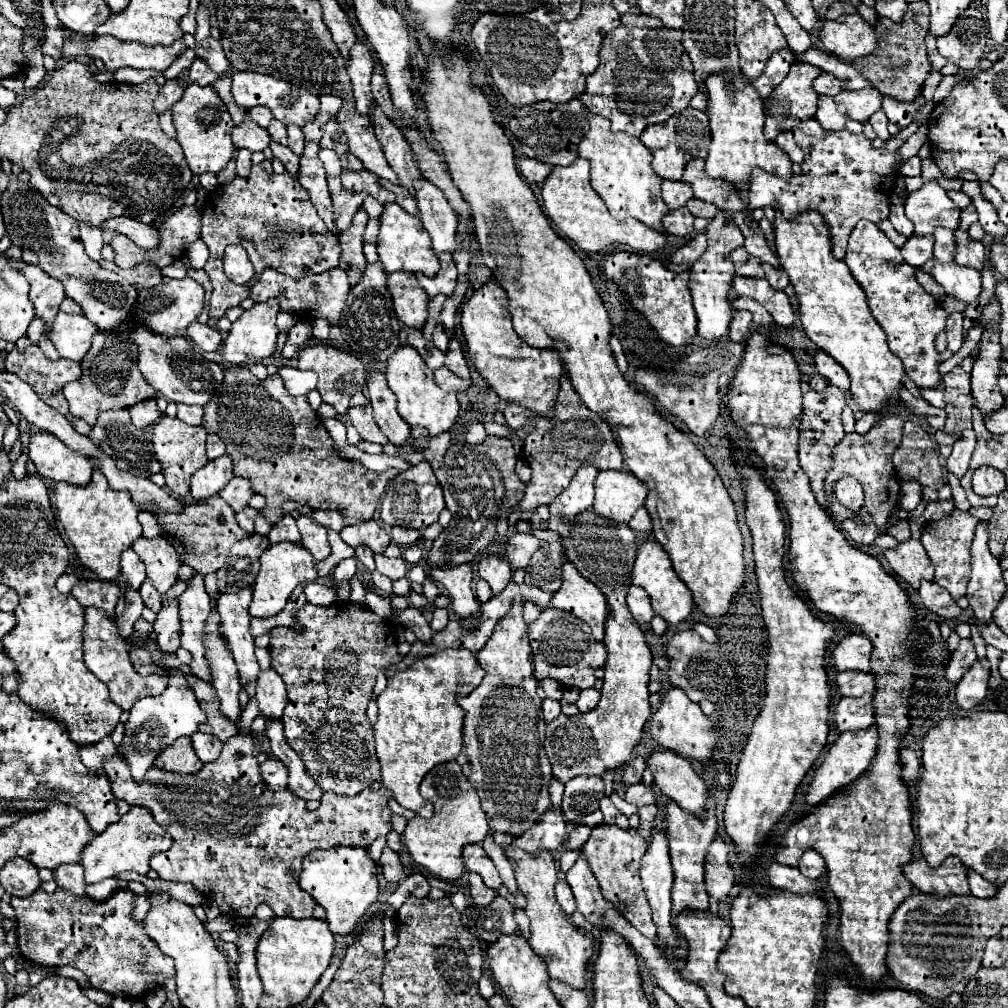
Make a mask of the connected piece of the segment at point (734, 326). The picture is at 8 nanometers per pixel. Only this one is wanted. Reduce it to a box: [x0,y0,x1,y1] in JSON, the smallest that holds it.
[730,310,752,342]

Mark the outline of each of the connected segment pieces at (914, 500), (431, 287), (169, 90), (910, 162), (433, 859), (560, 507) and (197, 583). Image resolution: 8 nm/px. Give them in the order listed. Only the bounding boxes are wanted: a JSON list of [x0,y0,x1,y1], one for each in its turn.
[[900,480,922,512],[416,254,456,298],[154,78,184,112],[900,156,920,176],[404,762,488,880],[550,462,600,520],[178,572,212,682]]

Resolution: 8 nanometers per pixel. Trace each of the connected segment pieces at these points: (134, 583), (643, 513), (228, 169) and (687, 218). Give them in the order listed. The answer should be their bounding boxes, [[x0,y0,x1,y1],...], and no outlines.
[[120,548,146,590],[630,506,652,532],[217,147,239,185],[662,206,694,236]]

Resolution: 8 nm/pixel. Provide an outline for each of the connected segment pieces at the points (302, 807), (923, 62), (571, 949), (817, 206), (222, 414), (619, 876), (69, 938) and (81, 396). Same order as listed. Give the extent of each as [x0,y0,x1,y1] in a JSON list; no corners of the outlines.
[[104,698,392,918],[856,2,930,102],[504,846,594,990],[682,118,900,260],[202,366,360,524],[582,824,656,940],[10,888,174,1002],[64,332,156,426]]

